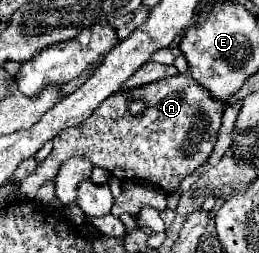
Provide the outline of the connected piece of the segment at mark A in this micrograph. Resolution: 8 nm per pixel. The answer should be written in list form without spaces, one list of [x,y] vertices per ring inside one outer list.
[[[176,75],[176,77],[152,81],[144,87],[120,89],[114,95],[110,95],[86,121],[82,121],[76,127],[60,131],[52,139],[52,145],[54,145],[52,153],[36,167],[36,171],[32,175],[28,175],[28,179],[24,179],[24,183],[20,185],[20,195],[24,199],[34,199],[36,191],[44,183],[56,181],[56,175],[58,175],[62,163],[72,157],[84,157],[84,159],[92,161],[94,165],[110,171],[120,181],[124,181],[124,179],[126,181],[146,181],[146,183],[162,187],[164,191],[174,191],[174,189],[178,189],[180,181],[186,175],[194,173],[212,153],[220,123],[222,123],[222,113],[224,113],[224,107],[220,103],[216,103],[216,99],[212,99],[208,95],[208,91],[204,91],[190,75]]]

